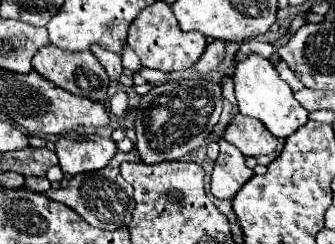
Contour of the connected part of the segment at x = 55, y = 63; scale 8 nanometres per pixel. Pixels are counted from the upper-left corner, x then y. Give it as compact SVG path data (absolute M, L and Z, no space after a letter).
M46 44L34 54L32 68L42 78L56 84L58 88L62 88L70 94L76 94L76 96L90 98L94 102L102 102L106 98L106 90L110 86L108 76L104 74L104 70L100 70L100 62L96 62L96 58L92 58L90 52L66 52L54 44Z

